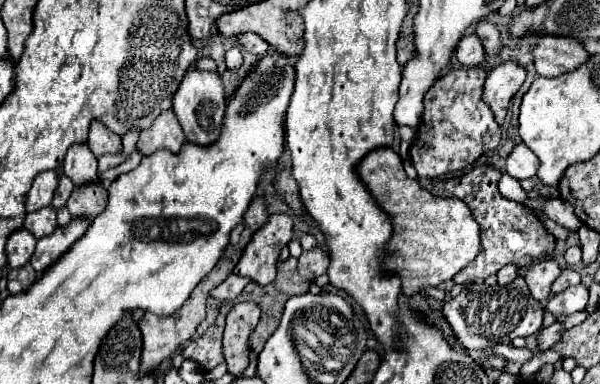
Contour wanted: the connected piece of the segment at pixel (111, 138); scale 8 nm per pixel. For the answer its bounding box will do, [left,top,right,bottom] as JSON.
[88,122,122,156]

